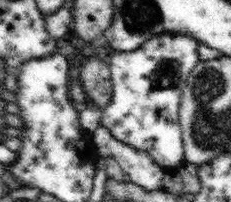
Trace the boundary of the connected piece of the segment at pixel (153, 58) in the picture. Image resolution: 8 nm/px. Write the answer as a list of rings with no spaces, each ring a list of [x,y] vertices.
[[[159,32],[153,34],[148,41],[135,50],[115,51],[111,56],[110,80],[111,99],[102,110],[102,124],[109,132],[121,142],[130,144],[137,151],[145,151],[153,156],[153,161],[165,170],[173,171],[183,163],[183,140],[181,140],[181,127],[178,108],[187,79],[200,60],[198,48],[201,42],[188,34],[176,32]]]

